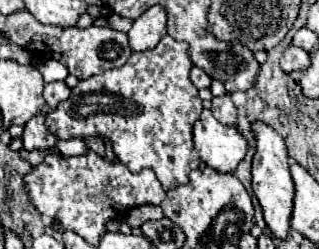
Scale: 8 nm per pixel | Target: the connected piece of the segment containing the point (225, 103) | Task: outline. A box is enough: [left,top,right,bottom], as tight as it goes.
[211,94,237,126]

